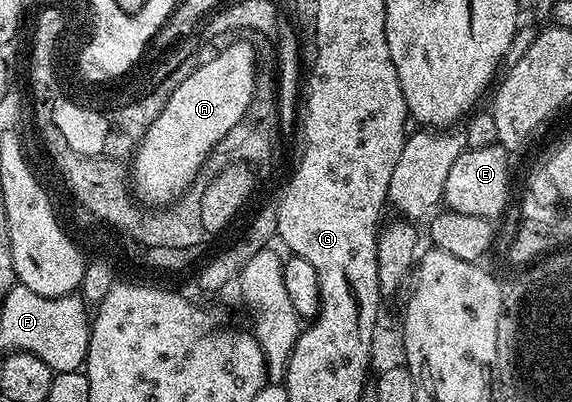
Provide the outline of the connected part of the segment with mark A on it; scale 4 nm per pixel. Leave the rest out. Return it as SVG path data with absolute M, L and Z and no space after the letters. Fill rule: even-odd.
M230 42L225 49L216 52L212 62L200 66L172 91L167 104L139 142L132 159L132 188L141 201L146 200L148 202L144 201L145 203L154 206L168 206L192 187L202 163L209 158L210 151L219 147L221 139L228 134L232 126L236 126L236 122L240 122L241 116L248 109L254 90L255 51L253 43L250 45Z

